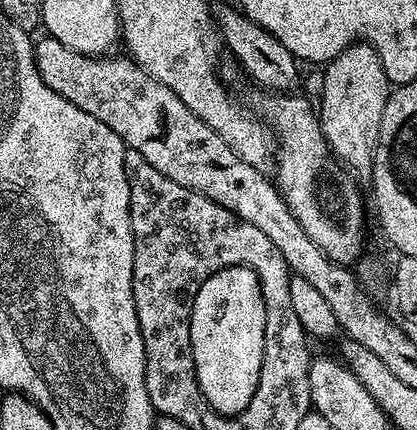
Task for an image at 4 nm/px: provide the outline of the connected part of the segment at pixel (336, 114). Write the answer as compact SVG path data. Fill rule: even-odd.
M356 42L341 55L332 58L322 72L323 93L317 99L317 115L331 152L340 165L356 177L370 177L375 162L375 147L379 144L385 102L393 91L385 66L371 44Z

